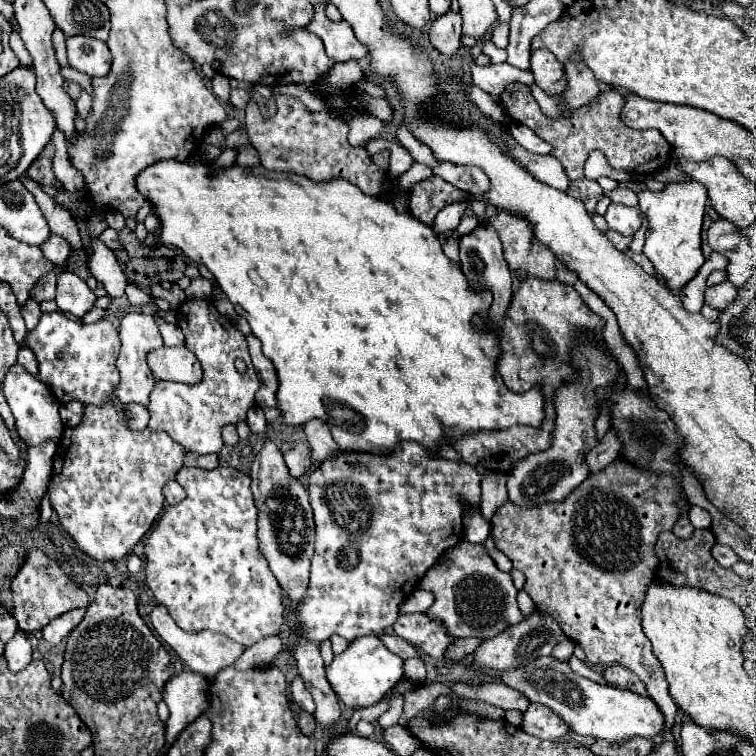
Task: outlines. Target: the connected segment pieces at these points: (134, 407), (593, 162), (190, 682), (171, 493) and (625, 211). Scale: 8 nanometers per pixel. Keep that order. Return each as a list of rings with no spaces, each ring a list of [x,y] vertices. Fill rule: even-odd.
[[[131,404],[131,408],[127,408],[127,416],[129,416],[129,428],[141,430],[147,426],[147,420],[149,420],[147,408],[143,408],[139,404]]]
[[[599,150],[591,152],[591,156],[587,158],[585,176],[591,178],[591,180],[595,180],[595,178],[599,178],[599,176],[607,176],[607,178],[613,178],[613,180],[617,180],[617,182],[629,182],[629,180],[631,180],[631,176],[629,176],[627,172],[611,168],[611,166],[607,164],[607,158],[605,158],[603,152],[599,152]]]
[[[183,670],[167,680],[163,700],[169,706],[169,720],[165,722],[165,740],[173,744],[181,730],[191,724],[207,708],[207,682],[201,674]]]
[[[169,480],[165,486],[163,486],[163,496],[167,500],[167,504],[177,504],[185,498],[185,492],[183,492],[183,486],[175,480]]]
[[[611,204],[605,212],[605,220],[611,230],[621,232],[623,236],[633,236],[641,226],[641,212],[639,212],[639,208]]]

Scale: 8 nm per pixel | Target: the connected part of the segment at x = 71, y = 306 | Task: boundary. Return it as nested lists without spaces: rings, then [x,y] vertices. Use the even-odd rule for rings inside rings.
[[[63,272],[57,276],[55,302],[61,312],[69,312],[77,320],[81,320],[95,306],[95,300],[97,296],[93,294],[93,290],[75,272]]]

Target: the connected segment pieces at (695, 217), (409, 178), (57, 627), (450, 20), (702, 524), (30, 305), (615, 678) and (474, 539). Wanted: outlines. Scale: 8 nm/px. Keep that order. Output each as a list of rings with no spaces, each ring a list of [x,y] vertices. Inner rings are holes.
[[[689,180],[687,184],[667,184],[663,192],[637,192],[639,208],[649,218],[649,230],[645,234],[643,254],[651,260],[659,278],[671,292],[681,288],[699,272],[705,258],[701,252],[701,226],[707,202],[707,190],[703,184]]]
[[[415,164],[415,166],[411,166],[411,168],[399,178],[399,182],[401,182],[401,186],[407,190],[407,188],[411,188],[411,184],[415,184],[415,182],[419,182],[419,180],[425,180],[425,178],[431,178],[431,176],[433,176],[433,168],[431,168],[431,166]]]
[[[77,608],[77,610],[71,610],[71,612],[65,612],[63,616],[55,618],[51,624],[47,624],[47,628],[43,628],[43,638],[49,642],[49,644],[59,644],[63,642],[71,632],[73,628],[77,628],[77,624],[83,620],[85,616],[85,610],[83,608]]]
[[[453,10],[439,16],[429,30],[431,44],[445,56],[453,56],[461,46],[461,16]]]
[[[691,506],[689,520],[695,528],[709,528],[711,526],[711,514],[707,510],[703,510],[701,506]]]
[[[32,298],[28,299],[21,309],[21,315],[24,319],[27,330],[32,330],[38,324],[41,316],[39,304]]]
[[[613,664],[613,666],[609,666],[603,674],[605,674],[605,678],[607,678],[609,682],[615,682],[615,686],[619,686],[619,688],[627,688],[627,690],[631,690],[631,692],[637,692],[637,694],[647,696],[645,684],[643,684],[631,670],[623,668],[621,664]]]
[[[480,508],[465,511],[463,516],[464,535],[471,544],[485,544],[489,534],[489,522],[481,518]]]

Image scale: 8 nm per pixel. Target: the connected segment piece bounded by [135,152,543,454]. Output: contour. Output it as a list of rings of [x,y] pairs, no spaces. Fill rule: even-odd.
[[[193,152],[185,162],[181,160],[159,160],[159,164],[151,164],[139,172],[135,178],[139,192],[145,194],[149,204],[153,206],[159,224],[161,224],[161,242],[173,248],[179,248],[193,262],[205,264],[219,286],[223,286],[225,296],[235,306],[235,310],[243,310],[253,334],[263,344],[263,354],[275,364],[279,374],[279,408],[283,412],[283,420],[289,426],[305,424],[311,418],[319,418],[329,424],[333,440],[345,452],[373,452],[387,454],[399,440],[415,440],[423,444],[427,450],[435,452],[435,448],[447,438],[459,438],[467,432],[475,430],[503,430],[513,424],[529,424],[539,426],[543,420],[543,396],[539,388],[531,388],[525,394],[513,394],[505,388],[499,372],[495,370],[495,356],[499,356],[499,336],[491,330],[475,330],[471,326],[471,318],[479,312],[483,316],[491,304],[491,294],[481,292],[475,294],[469,290],[467,280],[461,268],[445,258],[441,250],[441,242],[435,236],[433,228],[419,222],[409,214],[401,214],[395,206],[381,198],[371,198],[363,194],[355,184],[343,178],[331,178],[323,184],[315,180],[307,180],[307,176],[299,176],[297,172],[267,172],[263,166],[243,168],[239,164],[229,168],[213,168],[211,162],[203,162],[201,152]]]

